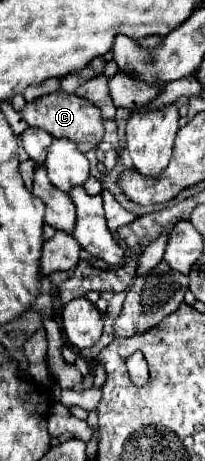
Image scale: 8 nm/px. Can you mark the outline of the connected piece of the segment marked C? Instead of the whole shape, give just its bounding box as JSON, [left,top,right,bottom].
[23,90,103,154]

